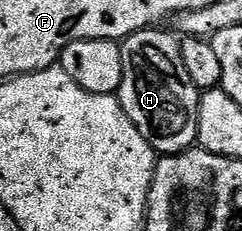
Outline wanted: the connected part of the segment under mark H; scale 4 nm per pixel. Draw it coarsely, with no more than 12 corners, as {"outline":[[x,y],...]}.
{"outline":[[124,39],[119,97],[158,155],[197,142],[202,91],[181,43]]}

